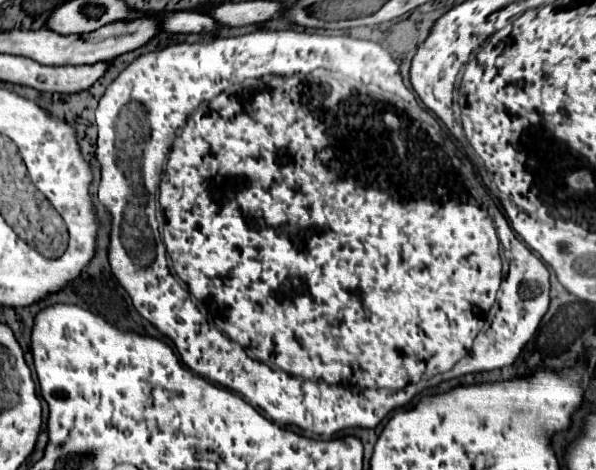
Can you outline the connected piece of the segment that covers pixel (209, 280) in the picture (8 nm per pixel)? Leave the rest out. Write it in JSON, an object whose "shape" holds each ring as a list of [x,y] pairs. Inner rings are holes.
{"shape":[[[257,29],[249,35],[215,39],[211,43],[169,45],[165,49],[143,53],[119,73],[119,77],[107,87],[107,91],[99,101],[97,127],[99,127],[99,139],[97,139],[95,157],[101,165],[99,201],[103,207],[109,209],[113,217],[109,263],[113,275],[133,299],[135,309],[151,325],[155,325],[165,337],[173,341],[181,361],[189,369],[243,395],[247,403],[262,410],[271,421],[283,427],[288,425],[290,429],[303,436],[329,441],[339,431],[345,429],[353,429],[353,427],[375,429],[393,409],[403,407],[413,399],[413,395],[405,395],[405,387],[419,383],[421,379],[431,379],[439,373],[451,371],[457,365],[457,361],[461,361],[461,375],[493,371],[511,365],[519,357],[521,349],[531,339],[531,335],[535,333],[543,315],[549,309],[551,283],[549,283],[547,267],[539,257],[533,255],[533,251],[525,243],[517,239],[515,231],[511,229],[503,213],[497,209],[497,205],[485,191],[485,185],[477,177],[473,163],[467,159],[463,149],[455,141],[451,141],[453,137],[449,135],[449,131],[441,123],[437,123],[437,119],[427,109],[421,109],[415,93],[405,87],[397,61],[379,43],[353,39],[349,35],[319,35],[319,33],[305,33],[291,29],[287,31]],[[333,69],[355,81],[349,83],[337,79],[335,77],[337,73]],[[143,119],[151,127],[151,137],[139,159],[139,135],[131,135],[135,133],[131,131],[131,123],[141,123]],[[119,123],[125,123],[123,131],[119,129]],[[165,159],[167,159],[167,167],[165,171],[161,171]],[[157,183],[161,185],[161,209],[165,215],[165,225],[161,235],[157,231],[157,219],[155,219]],[[133,207],[141,207],[145,211],[143,217],[127,213],[127,209]],[[501,243],[503,243],[503,253],[509,259],[509,271],[505,275],[503,275],[503,259],[499,251]],[[167,255],[171,259],[171,269],[183,287],[173,277],[167,265]]]}

